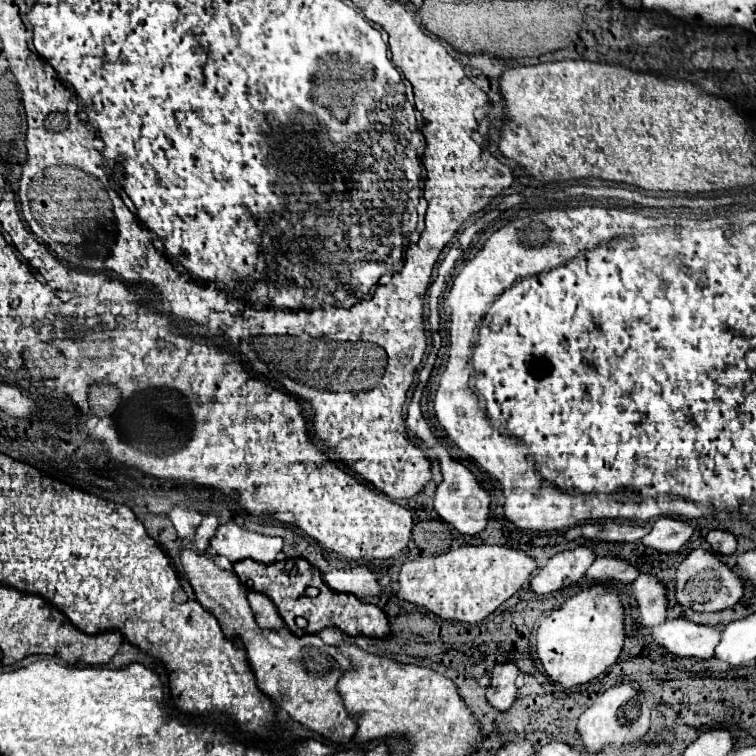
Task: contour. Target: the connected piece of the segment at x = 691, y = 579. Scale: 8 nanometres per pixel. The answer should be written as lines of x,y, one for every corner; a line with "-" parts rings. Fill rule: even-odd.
704,548
692,550
676,570
676,600
678,604
688,606
696,612
720,612
732,608
744,596
744,588
746,582
740,578
740,574

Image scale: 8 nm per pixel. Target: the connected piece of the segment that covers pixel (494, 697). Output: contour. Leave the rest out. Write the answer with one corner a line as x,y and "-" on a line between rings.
512,662
494,666
490,686
486,688
486,698
494,708
504,712
516,700
516,684
514,684
516,674
518,674
518,668

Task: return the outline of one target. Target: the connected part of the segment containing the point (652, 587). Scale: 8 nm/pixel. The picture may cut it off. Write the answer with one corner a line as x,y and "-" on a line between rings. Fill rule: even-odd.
640,574
638,580
632,584
640,620
644,626
652,628
666,620
666,608
668,608
668,588
662,580
658,580
652,574

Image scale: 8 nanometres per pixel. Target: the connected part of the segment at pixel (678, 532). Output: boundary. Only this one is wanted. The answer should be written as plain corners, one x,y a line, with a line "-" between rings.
662,516
654,522
650,534
642,538
642,544
658,552
678,552
694,534
694,526
686,520

